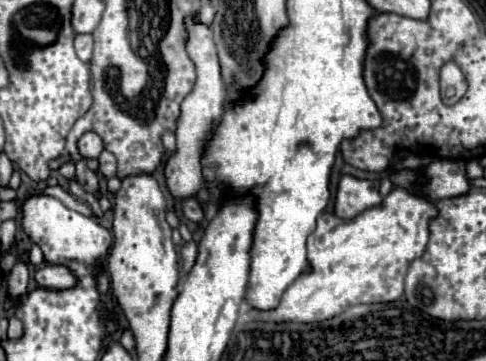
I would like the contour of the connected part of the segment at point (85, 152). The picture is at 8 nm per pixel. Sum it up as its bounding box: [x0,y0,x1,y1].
[79,131,103,157]

